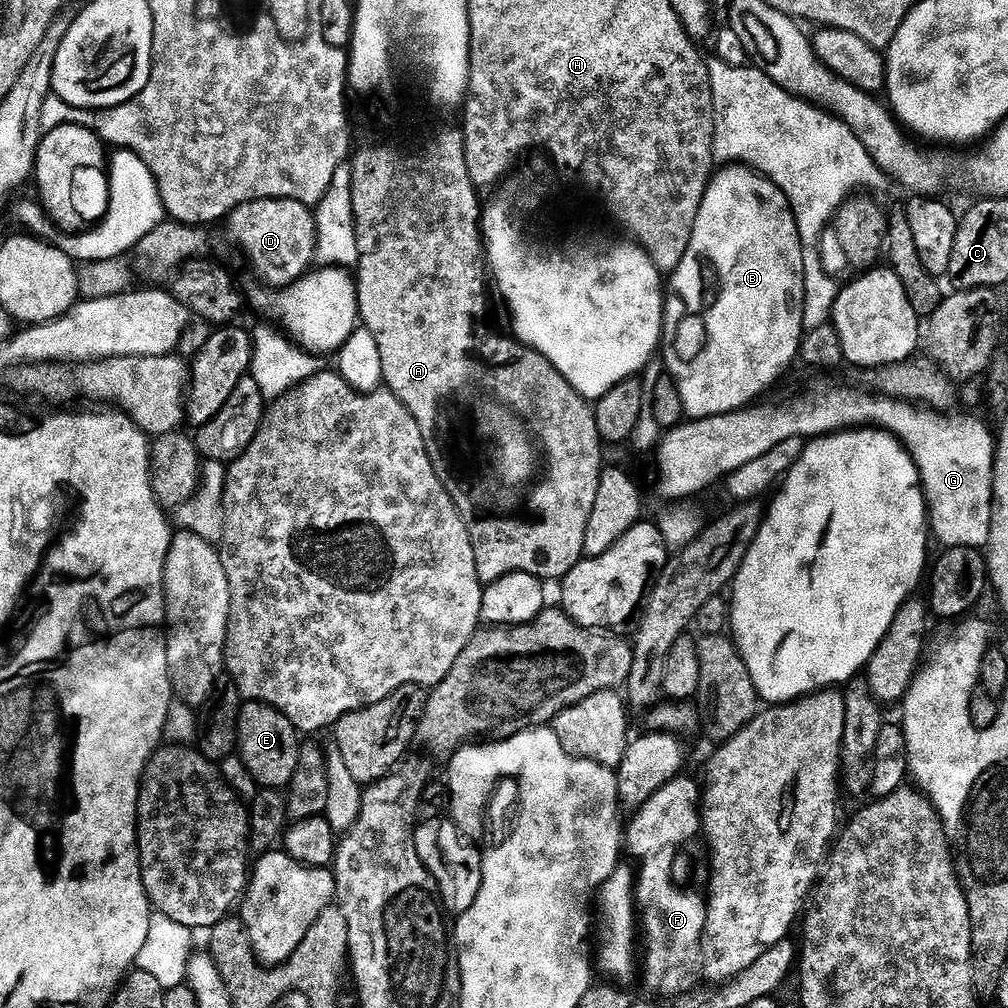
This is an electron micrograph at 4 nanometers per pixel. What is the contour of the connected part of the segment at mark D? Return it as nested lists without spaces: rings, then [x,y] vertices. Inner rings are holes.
[[[266,198],[239,204],[226,217],[228,236],[244,251],[248,264],[269,289],[295,283],[313,267],[316,258],[316,228],[313,209],[290,198]]]

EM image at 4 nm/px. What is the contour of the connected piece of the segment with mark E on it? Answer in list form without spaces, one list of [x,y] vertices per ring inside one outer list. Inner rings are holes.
[[[260,700],[247,701],[241,707],[238,754],[242,762],[244,758],[243,765],[257,785],[265,789],[283,789],[291,785],[302,743],[299,735],[296,725],[279,708],[263,704]]]

